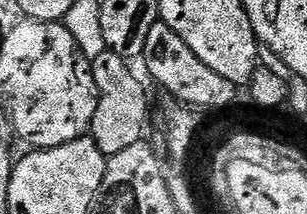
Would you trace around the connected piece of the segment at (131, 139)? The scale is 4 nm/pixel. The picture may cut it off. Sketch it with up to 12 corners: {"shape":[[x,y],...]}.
{"shape":[[109,50],[92,60],[90,137],[105,157],[141,142],[148,95]]}

